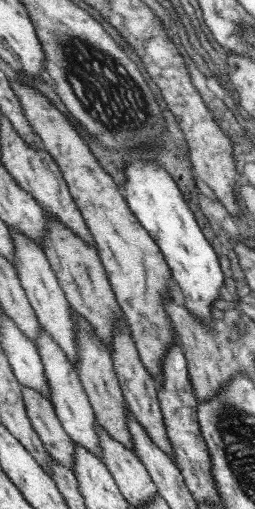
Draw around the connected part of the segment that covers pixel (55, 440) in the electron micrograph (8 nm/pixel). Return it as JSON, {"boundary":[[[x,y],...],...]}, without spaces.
{"boundary":[[[22,387],[24,406],[33,430],[51,458],[72,470],[75,443],[65,432],[52,403],[39,393],[35,389]]]}

